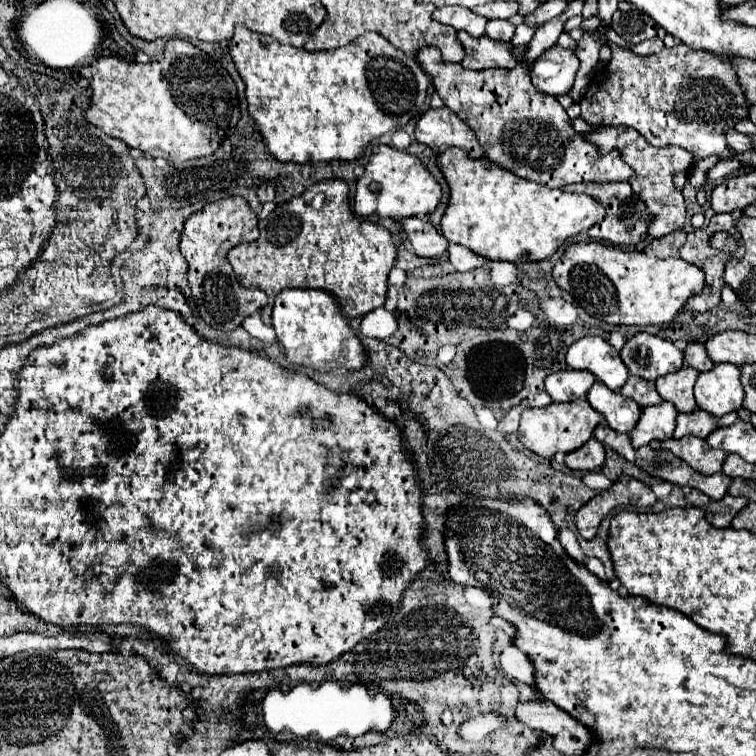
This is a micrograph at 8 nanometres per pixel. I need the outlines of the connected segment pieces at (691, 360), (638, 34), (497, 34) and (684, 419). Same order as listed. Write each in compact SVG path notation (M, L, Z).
M691 342L691 344L685 348L685 362L687 362L691 368L699 370L699 372L705 372L705 370L711 370L711 368L713 368L713 362L711 362L711 358L707 356L705 346L699 344L699 342Z
M631 8L629 12L615 12L613 30L631 44L639 44L657 36L657 24L653 20L647 20L647 16L643 16L643 12L637 8Z
M489 20L485 34L495 38L495 40L507 40L509 42L515 34L515 26L509 20Z
M697 408L697 410L689 412L689 414L679 414L677 416L677 428L675 428L673 438L683 438L687 434L707 438L715 428L725 428L729 424L735 424L737 418L739 418L737 412L715 418L715 416L707 414L707 412L703 412L701 408Z

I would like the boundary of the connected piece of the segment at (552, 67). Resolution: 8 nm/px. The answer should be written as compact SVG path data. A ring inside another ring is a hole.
M561 46L547 48L531 68L531 84L553 98L569 94L575 74L579 70L579 58L573 50Z

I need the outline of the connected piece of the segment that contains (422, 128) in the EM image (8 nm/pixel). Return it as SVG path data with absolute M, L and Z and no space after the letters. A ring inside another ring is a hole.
M429 108L415 126L415 138L431 148L459 146L467 148L473 158L483 158L485 148L479 144L477 134L449 108Z

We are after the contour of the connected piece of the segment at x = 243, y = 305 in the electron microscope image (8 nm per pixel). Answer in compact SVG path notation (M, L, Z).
M241 196L217 200L203 210L191 214L181 234L181 254L189 264L189 288L201 318L219 332L231 332L243 324L247 316L267 306L265 292L257 288L241 288L233 268L227 262L227 252L241 244L253 242L259 236L257 216Z

